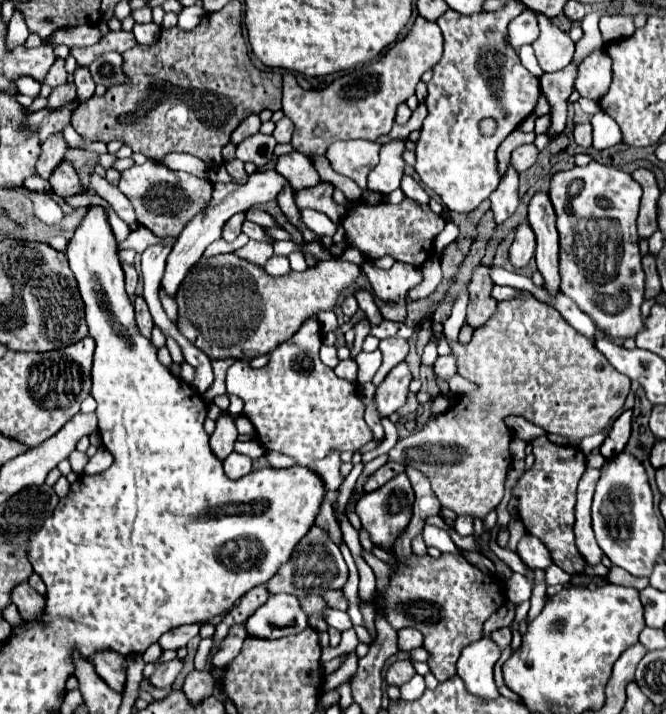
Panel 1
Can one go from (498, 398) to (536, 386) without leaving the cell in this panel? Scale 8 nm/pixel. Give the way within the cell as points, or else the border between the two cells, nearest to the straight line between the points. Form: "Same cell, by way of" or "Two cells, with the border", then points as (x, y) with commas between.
Same cell, by way of (534, 384)

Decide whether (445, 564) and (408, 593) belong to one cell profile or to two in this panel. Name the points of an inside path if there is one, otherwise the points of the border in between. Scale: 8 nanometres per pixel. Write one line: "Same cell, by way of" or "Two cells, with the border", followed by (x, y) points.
Same cell, by way of (414, 576)

